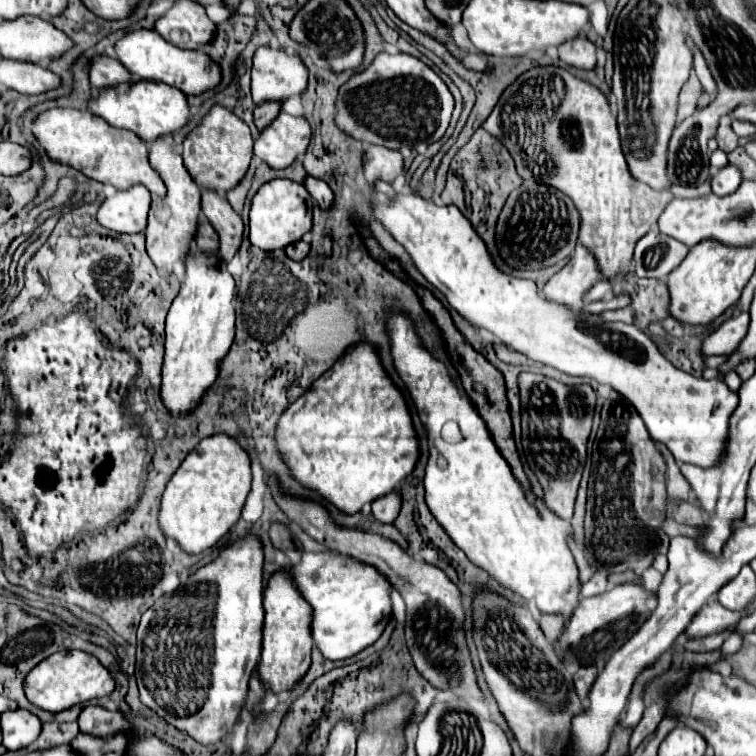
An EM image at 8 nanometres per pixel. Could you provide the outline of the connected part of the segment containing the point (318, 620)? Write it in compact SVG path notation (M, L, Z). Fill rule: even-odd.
M323 550L317 554L303 552L301 562L293 566L293 580L299 592L305 596L305 600L313 606L313 640L327 660L345 660L349 656L355 656L383 634L393 608L389 596L391 584L375 566L357 562L355 558L349 558L333 550Z

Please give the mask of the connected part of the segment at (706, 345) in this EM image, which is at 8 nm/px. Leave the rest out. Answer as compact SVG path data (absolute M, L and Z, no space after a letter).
M739 314L729 320L725 320L709 338L703 342L703 354L731 354L741 344L741 338L745 338L749 328L749 314Z

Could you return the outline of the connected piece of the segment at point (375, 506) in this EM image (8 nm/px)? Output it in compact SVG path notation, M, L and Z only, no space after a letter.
M397 492L385 494L371 504L371 512L379 522L395 522L399 510L401 510L401 500L397 498Z

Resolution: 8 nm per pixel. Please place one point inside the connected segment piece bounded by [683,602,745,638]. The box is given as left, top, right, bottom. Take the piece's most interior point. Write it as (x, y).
(713, 618)

